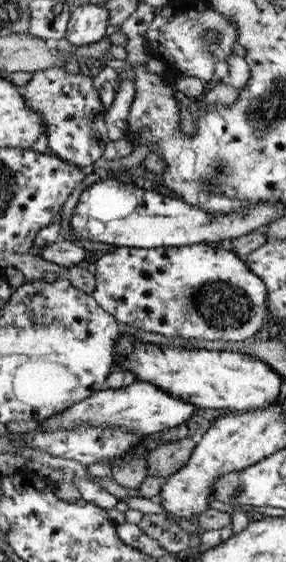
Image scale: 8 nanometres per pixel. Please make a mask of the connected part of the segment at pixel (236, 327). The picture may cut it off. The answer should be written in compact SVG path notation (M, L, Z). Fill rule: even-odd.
M205 243L159 248L119 246L113 252L100 253L95 261L93 298L123 325L185 340L241 342L255 337L267 323L267 287L232 250L216 250Z

